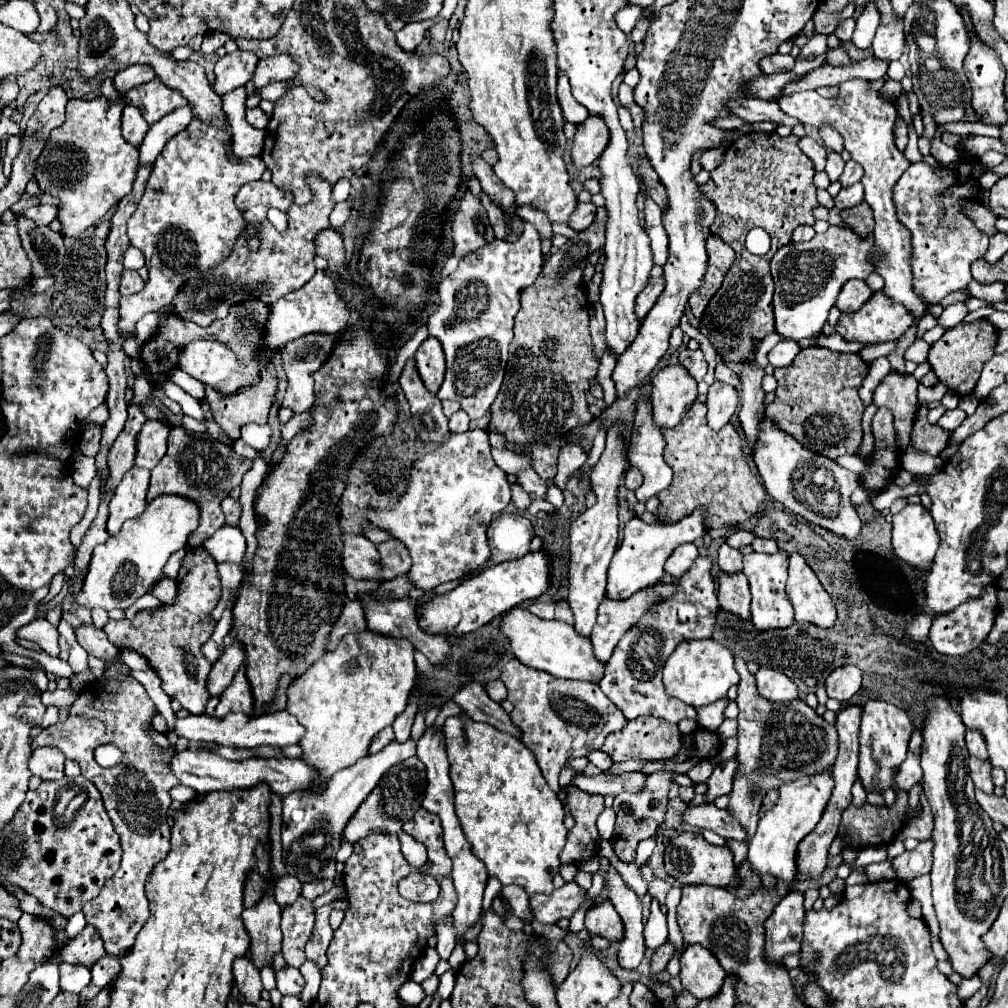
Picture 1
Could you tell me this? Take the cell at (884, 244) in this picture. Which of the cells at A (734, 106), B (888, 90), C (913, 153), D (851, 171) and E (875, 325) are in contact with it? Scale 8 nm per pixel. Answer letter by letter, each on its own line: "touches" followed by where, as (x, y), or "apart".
A: touches (787, 113)
B: touches (885, 99)
C: touches (907, 158)
D: touches (861, 166)
E: touches (900, 303)

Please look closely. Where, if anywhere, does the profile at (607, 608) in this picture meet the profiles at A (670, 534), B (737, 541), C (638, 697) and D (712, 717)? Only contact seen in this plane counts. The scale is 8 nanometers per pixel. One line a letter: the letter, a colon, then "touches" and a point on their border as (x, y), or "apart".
A: touches (631, 595)
B: apart
C: touches (641, 615)
D: apart

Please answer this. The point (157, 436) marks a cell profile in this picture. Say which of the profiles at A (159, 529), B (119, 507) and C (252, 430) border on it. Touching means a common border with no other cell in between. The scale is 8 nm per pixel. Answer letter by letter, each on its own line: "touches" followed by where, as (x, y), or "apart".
A: apart
B: touches (143, 467)
C: apart

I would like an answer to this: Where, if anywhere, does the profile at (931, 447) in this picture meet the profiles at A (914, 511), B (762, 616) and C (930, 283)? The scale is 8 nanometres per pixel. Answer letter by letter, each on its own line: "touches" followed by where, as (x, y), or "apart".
A: apart
B: apart
C: apart

